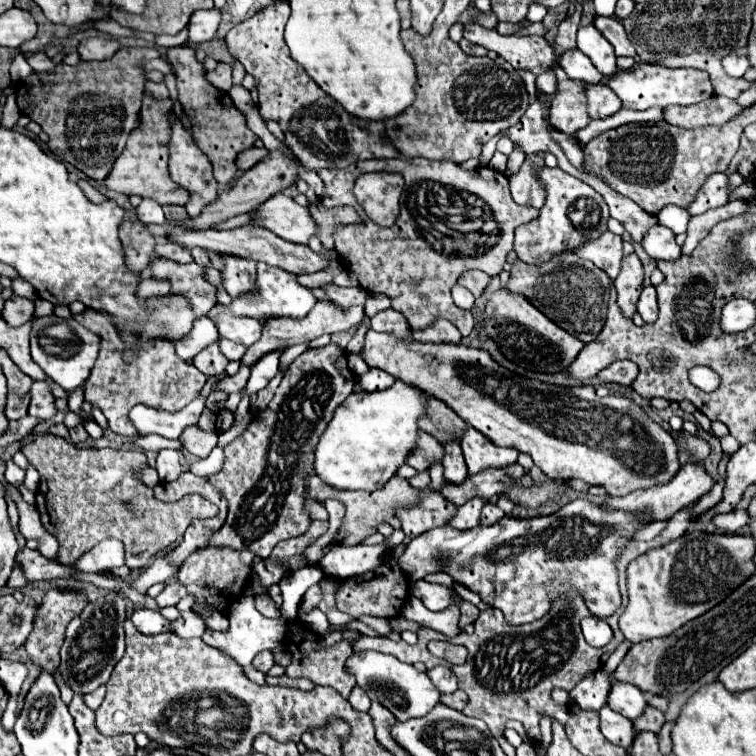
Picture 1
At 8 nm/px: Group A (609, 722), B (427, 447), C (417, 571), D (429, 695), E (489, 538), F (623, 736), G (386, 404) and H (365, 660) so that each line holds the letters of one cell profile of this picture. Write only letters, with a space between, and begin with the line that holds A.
A F
B
C E
D H
G

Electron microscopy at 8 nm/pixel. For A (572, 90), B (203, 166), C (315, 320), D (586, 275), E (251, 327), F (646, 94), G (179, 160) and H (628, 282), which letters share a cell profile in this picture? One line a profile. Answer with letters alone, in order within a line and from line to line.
A
B G
C
D
E
F
H

